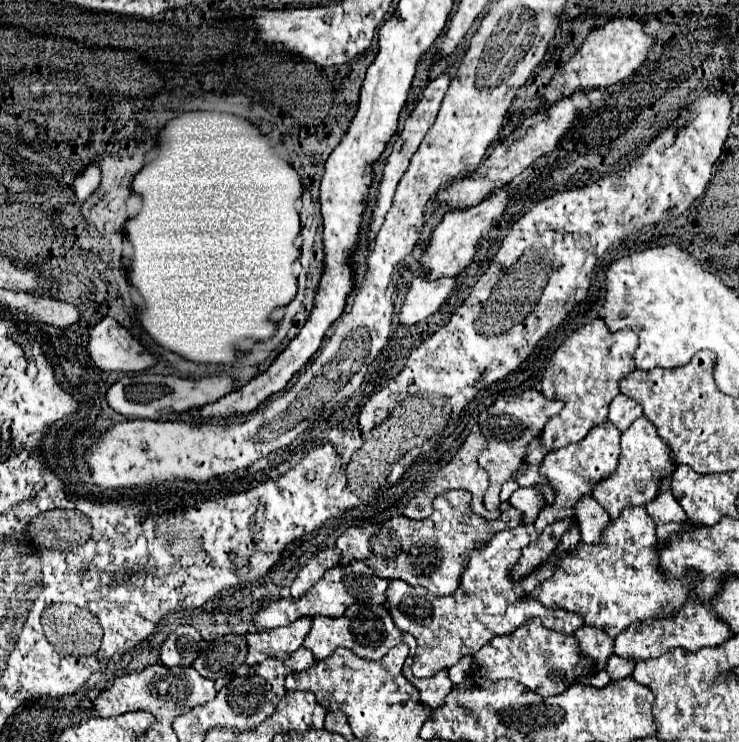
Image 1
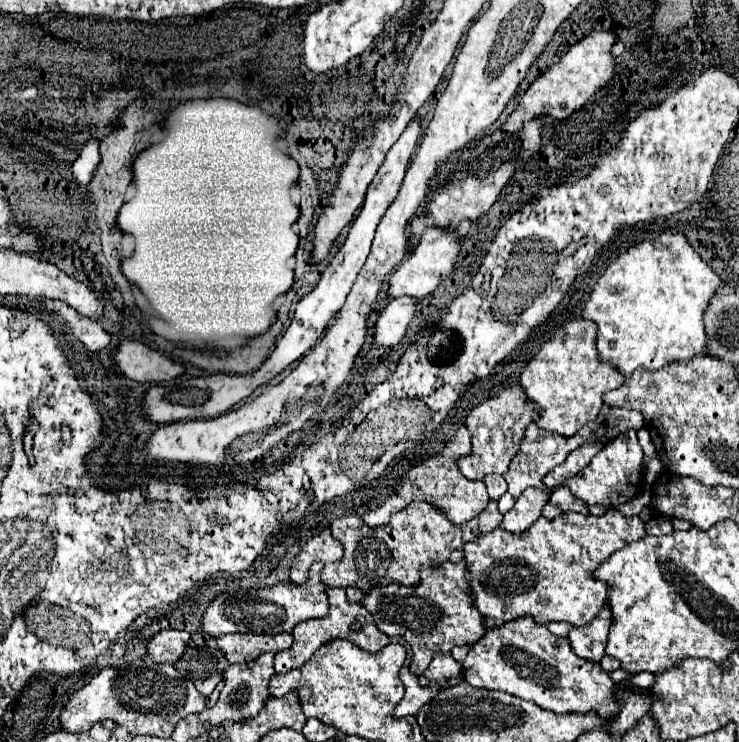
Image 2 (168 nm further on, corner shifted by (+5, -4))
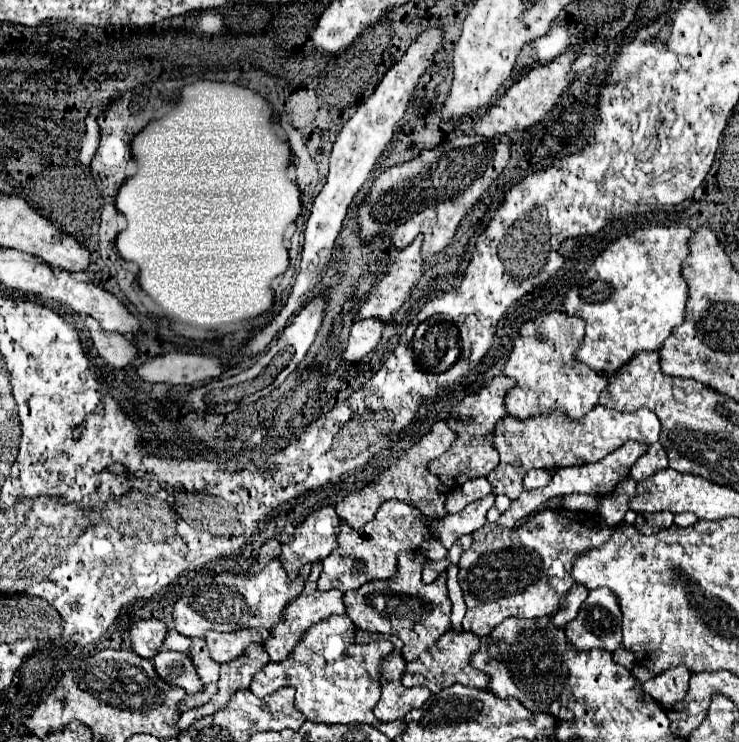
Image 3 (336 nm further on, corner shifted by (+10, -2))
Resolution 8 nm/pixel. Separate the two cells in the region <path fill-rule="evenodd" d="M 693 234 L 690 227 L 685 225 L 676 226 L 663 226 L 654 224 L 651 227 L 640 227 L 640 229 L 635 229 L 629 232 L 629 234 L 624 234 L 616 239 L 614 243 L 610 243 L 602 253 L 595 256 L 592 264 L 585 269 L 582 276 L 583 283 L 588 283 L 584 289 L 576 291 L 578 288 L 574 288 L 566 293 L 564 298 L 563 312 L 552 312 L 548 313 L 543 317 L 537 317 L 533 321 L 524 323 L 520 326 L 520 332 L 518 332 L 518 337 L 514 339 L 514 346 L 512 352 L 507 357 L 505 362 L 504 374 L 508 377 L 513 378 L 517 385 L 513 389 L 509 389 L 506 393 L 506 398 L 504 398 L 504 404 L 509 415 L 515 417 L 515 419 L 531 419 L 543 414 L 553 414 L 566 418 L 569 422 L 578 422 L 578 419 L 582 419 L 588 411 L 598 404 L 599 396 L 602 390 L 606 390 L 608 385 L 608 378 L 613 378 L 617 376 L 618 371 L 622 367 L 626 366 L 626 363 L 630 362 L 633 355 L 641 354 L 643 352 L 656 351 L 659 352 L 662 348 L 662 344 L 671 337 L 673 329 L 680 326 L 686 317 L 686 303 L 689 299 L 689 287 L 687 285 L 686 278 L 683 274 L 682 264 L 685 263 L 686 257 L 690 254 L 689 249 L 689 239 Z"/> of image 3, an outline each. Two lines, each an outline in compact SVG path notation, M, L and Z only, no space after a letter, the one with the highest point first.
M654 224L651 227L640 227L620 236L604 248L602 253L595 256L582 276L583 283L586 279L588 285L580 291L576 291L578 288L568 291L564 298L563 312L585 321L585 337L582 346L578 348L577 359L598 374L613 378L630 362L633 355L650 351L659 352L662 344L671 337L673 329L680 326L686 317L689 287L682 264L690 254L689 239L692 234L690 227L685 225Z
M552 312L543 317L520 326L518 337L514 339L512 352L505 362L504 374L513 378L517 385L509 389L504 398L504 404L509 415L515 419L531 419L543 414L553 414L566 418L569 422L578 422L588 411L598 404L602 390L606 390L608 378L605 374L598 374L586 363L577 359L578 348L582 346L585 337L585 321L565 312Z

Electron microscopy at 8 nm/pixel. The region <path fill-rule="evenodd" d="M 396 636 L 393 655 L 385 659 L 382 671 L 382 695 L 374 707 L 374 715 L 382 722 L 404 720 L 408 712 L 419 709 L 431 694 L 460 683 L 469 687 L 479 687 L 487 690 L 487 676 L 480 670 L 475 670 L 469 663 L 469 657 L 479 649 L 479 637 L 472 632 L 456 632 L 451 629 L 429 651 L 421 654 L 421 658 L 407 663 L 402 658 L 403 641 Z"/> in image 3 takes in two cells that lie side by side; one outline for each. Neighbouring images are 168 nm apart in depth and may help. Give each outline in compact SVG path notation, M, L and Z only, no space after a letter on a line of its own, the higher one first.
M451 629L437 643L430 647L429 651L421 654L421 658L407 663L403 685L407 688L419 686L427 687L431 694L436 694L442 689L451 687L452 684L460 683L469 687L479 687L487 690L487 676L480 670L475 670L469 663L469 657L479 649L479 637L472 632L456 632Z
M396 636L393 655L389 655L389 658L385 659L382 671L382 695L380 701L378 701L373 710L374 715L382 722L404 720L408 712L419 709L419 707L431 696L431 691L428 690L427 687L404 687L403 676L405 675L407 662L402 658L403 641L400 640L401 639L398 639L398 636Z

